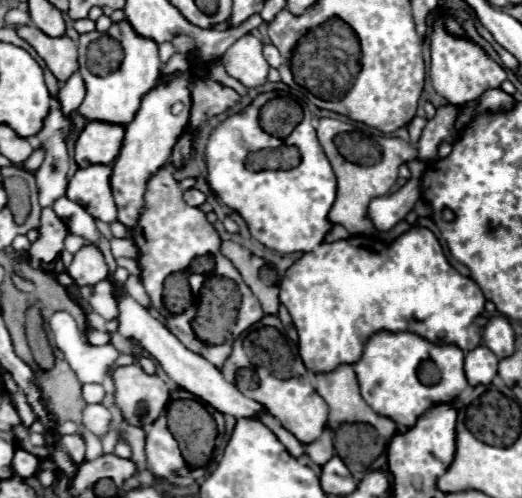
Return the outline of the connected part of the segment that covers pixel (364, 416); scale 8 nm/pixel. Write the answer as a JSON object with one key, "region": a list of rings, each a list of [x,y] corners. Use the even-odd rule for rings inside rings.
{"region":[[[340,364],[332,372],[316,372],[314,374],[314,388],[318,390],[318,394],[324,398],[324,402],[330,408],[330,414],[328,414],[328,426],[330,428],[336,428],[342,422],[366,422],[366,424],[372,424],[380,432],[380,436],[386,440],[390,440],[398,432],[398,426],[390,418],[376,414],[362,400],[360,390],[358,390],[358,382],[356,382],[356,374],[354,374],[354,368],[350,364]]]}

